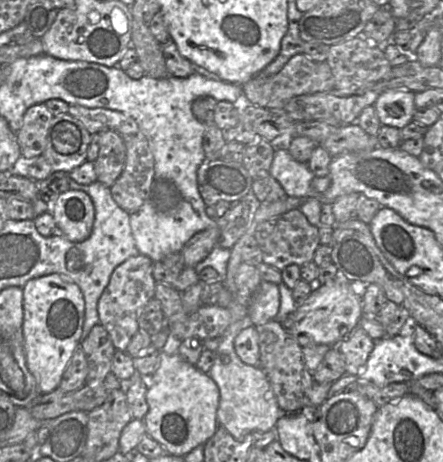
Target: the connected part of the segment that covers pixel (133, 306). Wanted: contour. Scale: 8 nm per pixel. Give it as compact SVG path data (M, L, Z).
M141 254L127 259L112 272L109 283L99 298L99 323L106 329L118 351L126 351L132 337L139 330L138 317L149 300L154 298L156 282L153 278L153 265L154 262L149 257Z

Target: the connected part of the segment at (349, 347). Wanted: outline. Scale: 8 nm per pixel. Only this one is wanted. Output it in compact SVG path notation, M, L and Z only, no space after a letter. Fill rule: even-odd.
M359 326L340 341L337 348L344 357L347 375L358 376L361 373L374 345L375 341Z

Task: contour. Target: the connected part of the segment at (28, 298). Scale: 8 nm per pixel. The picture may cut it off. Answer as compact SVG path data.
M56 273L33 278L22 289L26 366L36 380L39 394L47 394L58 388L75 349L80 346L85 301L78 285Z

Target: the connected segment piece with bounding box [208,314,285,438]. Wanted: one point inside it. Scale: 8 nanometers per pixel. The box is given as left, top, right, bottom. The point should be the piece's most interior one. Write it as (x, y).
(247, 403)

